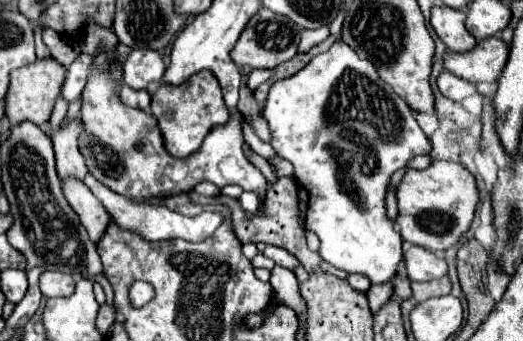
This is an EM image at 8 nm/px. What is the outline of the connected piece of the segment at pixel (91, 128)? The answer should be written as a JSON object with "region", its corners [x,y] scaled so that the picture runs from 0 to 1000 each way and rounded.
{"region":[[[222,132],[210,144],[191,138],[191,155],[172,191],[168,243],[157,267],[153,355],[161,367],[161,390],[149,402],[149,431],[164,466],[168,501],[187,531],[249,584],[279,584],[302,566],[359,566],[390,525],[405,531],[421,554],[451,537],[474,560],[509,560],[512,531],[505,531],[505,513],[497,513],[497,501],[467,460],[463,334],[457,326],[440,337],[432,367],[417,367],[394,396],[382,443],[356,466],[321,455],[298,349],[287,331],[245,314],[229,296],[226,255],[233,249],[233,185],[210,167],[218,144]]]}

